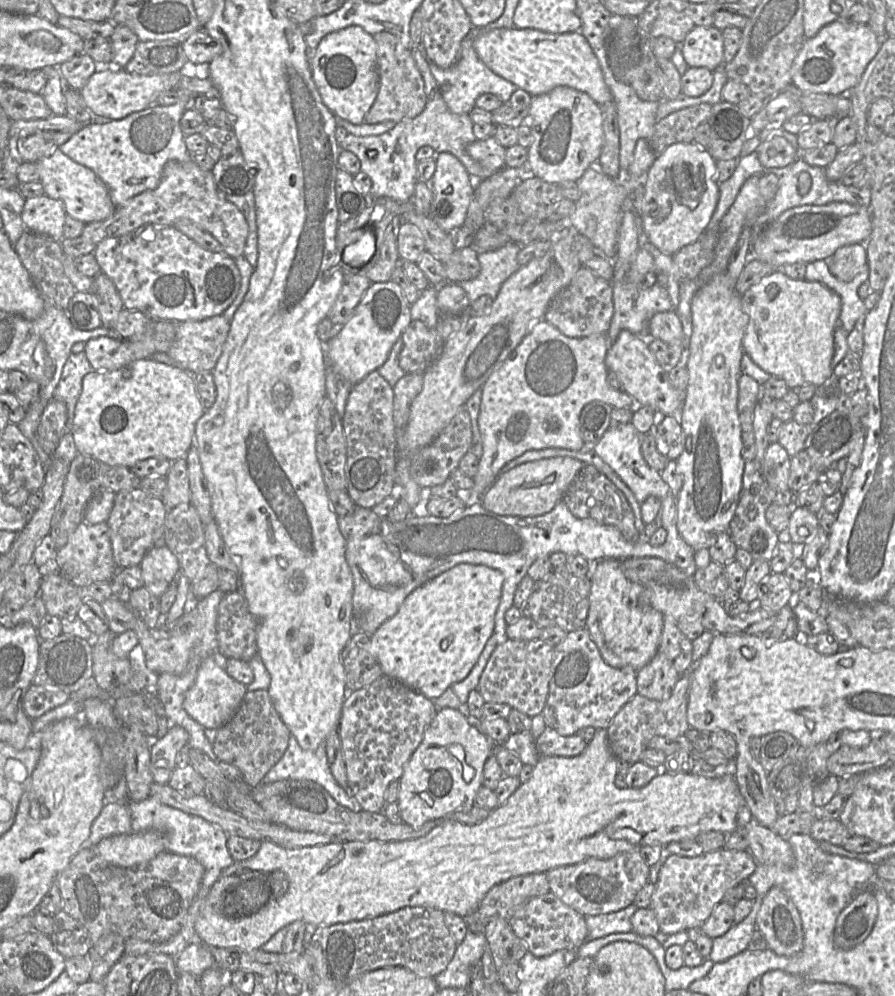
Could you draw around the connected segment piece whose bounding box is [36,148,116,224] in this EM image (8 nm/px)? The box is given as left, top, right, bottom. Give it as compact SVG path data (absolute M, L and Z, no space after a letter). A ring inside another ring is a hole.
M57 148L50 156L36 161L44 193L50 198L60 199L66 213L85 224L102 221L110 217L116 207L111 201L105 183L88 167L85 167Z

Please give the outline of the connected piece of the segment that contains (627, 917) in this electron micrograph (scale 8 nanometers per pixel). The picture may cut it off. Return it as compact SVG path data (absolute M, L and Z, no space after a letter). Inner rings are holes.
M632 903L617 912L585 915L585 922L588 930L585 942L590 942L613 933L633 932L631 917L637 909L637 906Z

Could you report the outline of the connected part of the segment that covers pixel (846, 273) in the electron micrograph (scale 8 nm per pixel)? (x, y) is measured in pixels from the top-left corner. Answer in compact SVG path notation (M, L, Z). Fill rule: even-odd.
M865 244L842 246L825 261L835 277L844 282L851 281L867 264Z

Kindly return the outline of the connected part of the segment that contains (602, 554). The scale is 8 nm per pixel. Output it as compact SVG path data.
M560 500L550 512L536 517L498 515L486 510L479 501L470 501L465 508L447 518L439 518L429 514L425 516L409 515L399 522L391 521L387 517L382 518L372 509L355 506L351 514L338 517L338 525L346 541L345 555L353 576L354 629L369 636L372 636L384 622L397 613L412 591L458 564L482 564L502 572L504 584L501 601L495 616L494 632L469 675L450 687L462 703L458 709L467 717L469 723L478 729L480 720L469 713L468 696L472 690L478 689L480 677L493 651L497 646L508 640L505 614L513 605L516 589L527 575L528 569L534 561L558 551L564 552L566 555L580 554L591 563L597 563L602 559L624 560L629 557L656 557L664 561L667 561L668 558L668 553L663 545L653 546L642 540L629 542L613 525L600 524L592 519L575 517L563 500Z

